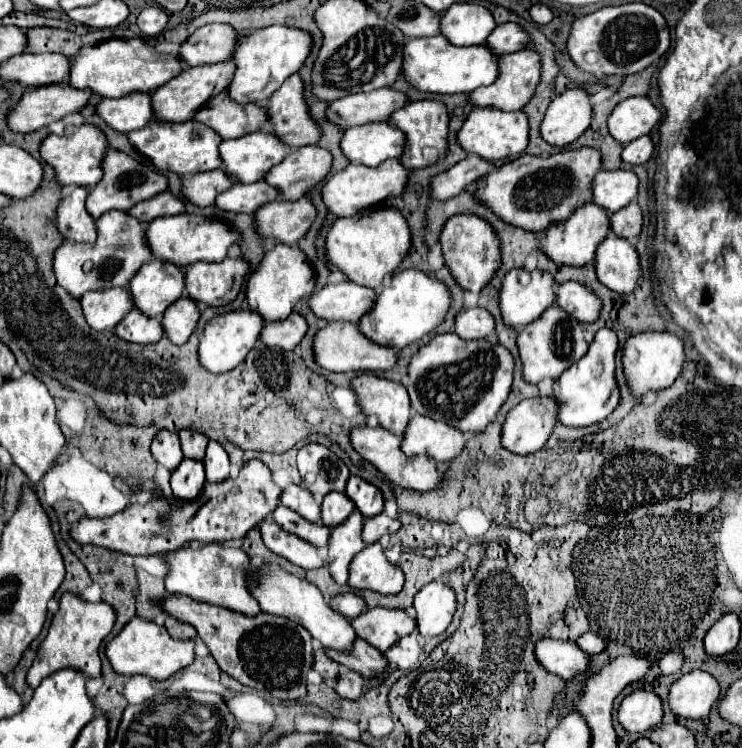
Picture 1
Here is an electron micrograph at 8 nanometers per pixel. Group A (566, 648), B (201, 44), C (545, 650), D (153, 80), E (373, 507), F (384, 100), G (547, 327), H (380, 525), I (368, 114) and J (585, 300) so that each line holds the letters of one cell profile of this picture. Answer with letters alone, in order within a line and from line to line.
A C
B
D
E
F I
G
H
J

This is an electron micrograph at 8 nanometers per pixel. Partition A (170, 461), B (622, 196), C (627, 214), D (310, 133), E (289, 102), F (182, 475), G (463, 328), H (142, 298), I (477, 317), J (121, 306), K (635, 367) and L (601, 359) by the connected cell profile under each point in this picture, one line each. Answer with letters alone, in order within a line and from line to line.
A
B
C
D E
F
G I
H
J
K
L

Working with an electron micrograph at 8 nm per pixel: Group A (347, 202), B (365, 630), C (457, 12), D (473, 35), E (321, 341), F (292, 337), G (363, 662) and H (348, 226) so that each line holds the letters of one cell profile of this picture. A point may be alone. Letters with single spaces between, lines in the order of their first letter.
A
B
C D
E
F
G
H

